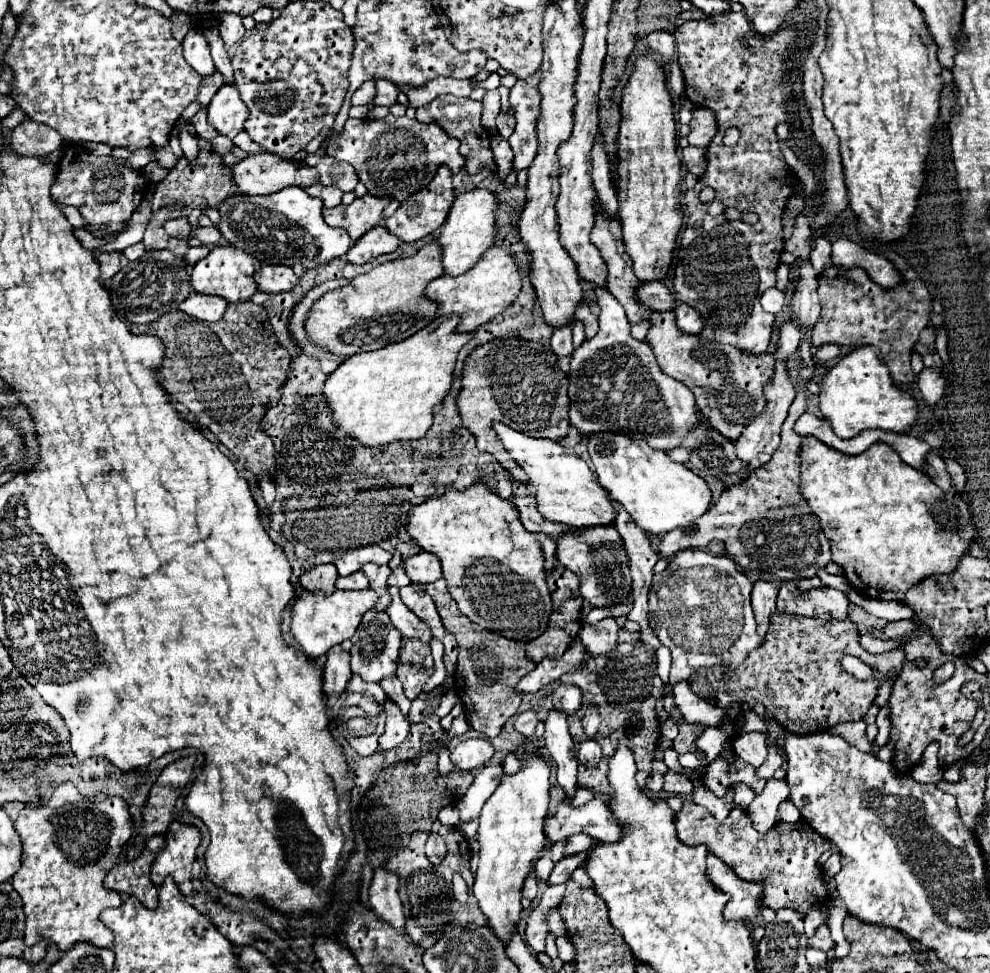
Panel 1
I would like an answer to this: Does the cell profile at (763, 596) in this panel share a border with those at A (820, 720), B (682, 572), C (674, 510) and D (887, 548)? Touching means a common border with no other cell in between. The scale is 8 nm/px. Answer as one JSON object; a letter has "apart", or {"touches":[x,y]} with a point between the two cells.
{"A":{"touches":[769,625]},"B":{"touches":[753,612]},"C":"apart","D":"apart"}

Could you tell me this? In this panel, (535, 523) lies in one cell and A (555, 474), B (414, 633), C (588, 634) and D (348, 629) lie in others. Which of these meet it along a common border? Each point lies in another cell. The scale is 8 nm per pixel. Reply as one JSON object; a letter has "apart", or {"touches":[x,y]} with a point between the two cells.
{"A":{"touches":[552,521]},"B":"apart","C":"apart","D":"apart"}

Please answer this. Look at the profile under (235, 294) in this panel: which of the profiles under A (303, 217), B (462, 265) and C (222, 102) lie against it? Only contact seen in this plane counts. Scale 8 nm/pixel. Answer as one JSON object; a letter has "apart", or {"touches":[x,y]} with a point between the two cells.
{"A":{"touches":[244,251]},"B":"apart","C":"apart"}

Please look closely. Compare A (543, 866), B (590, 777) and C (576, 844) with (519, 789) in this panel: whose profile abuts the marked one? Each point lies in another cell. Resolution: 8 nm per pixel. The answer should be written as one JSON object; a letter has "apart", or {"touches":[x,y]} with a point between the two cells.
{"A":{"touches":[537,859]},"B":"apart","C":"apart"}

